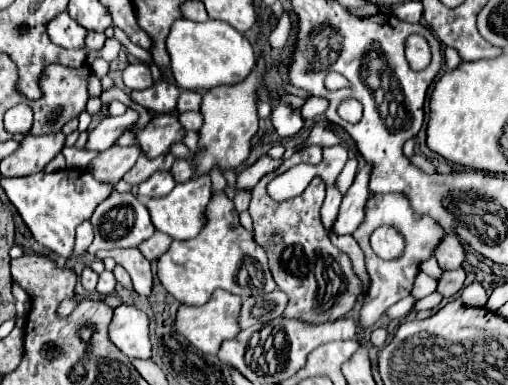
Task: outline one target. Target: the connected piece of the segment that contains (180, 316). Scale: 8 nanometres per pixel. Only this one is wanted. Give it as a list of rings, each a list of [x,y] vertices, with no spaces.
[[[217,289],[205,305],[179,305],[177,317],[175,317],[175,329],[191,345],[195,345],[199,351],[215,355],[221,341],[231,339],[241,331],[239,325],[237,325],[237,315],[239,315],[239,309],[241,309],[241,301],[243,299],[239,295],[233,295],[229,291]]]

